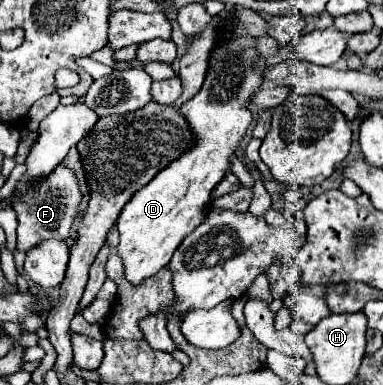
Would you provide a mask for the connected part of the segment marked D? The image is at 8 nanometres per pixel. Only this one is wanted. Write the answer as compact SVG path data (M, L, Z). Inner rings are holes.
M237 36L225 38L217 44L201 90L179 110L191 124L197 144L161 170L149 186L143 186L123 206L115 222L119 230L117 256L123 262L125 280L133 286L165 268L181 240L201 224L207 214L205 210L211 206L211 190L229 170L229 156L239 150L245 130L253 122L249 98L261 88L263 70L263 64L259 64L261 56L251 48L253 42L255 38Z

